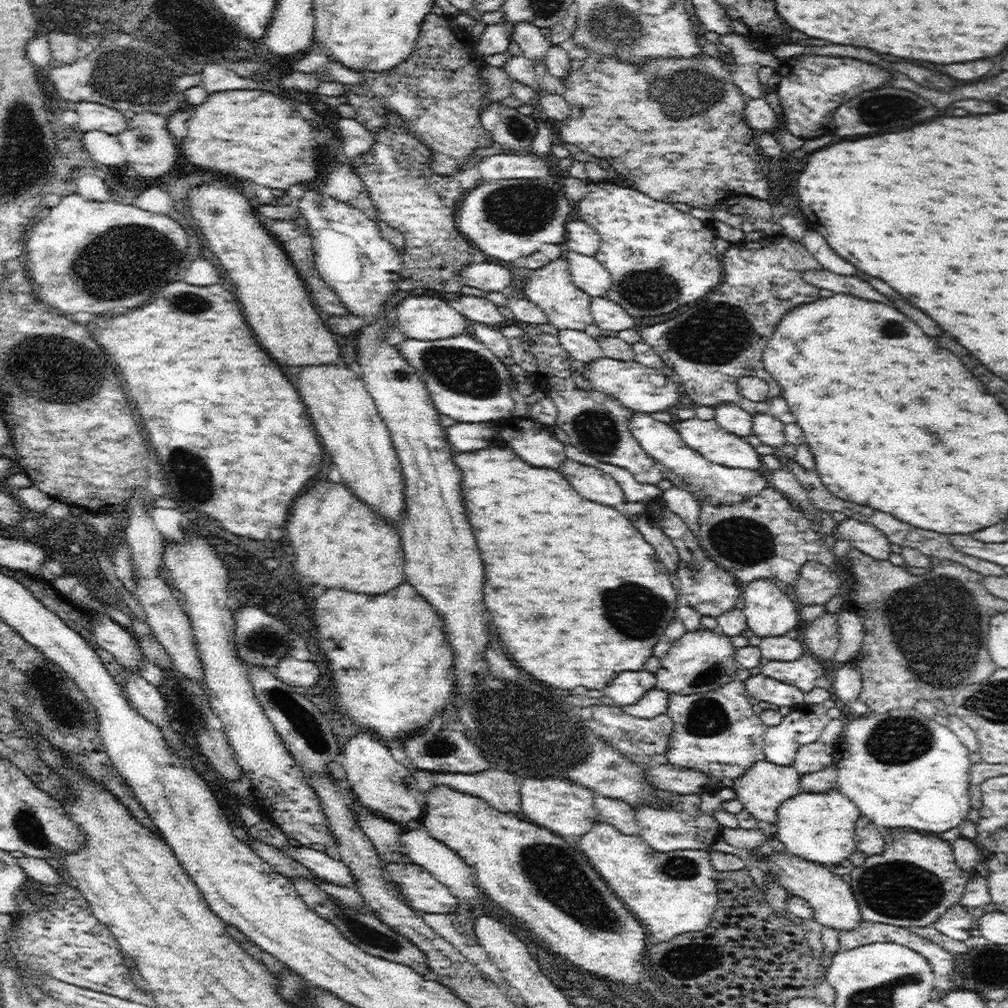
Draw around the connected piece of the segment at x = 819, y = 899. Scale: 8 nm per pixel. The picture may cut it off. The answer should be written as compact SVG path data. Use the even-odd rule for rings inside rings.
M770 852L760 860L756 860L764 871L765 876L771 876L773 880L783 886L789 896L798 896L808 901L814 909L814 920L823 926L829 926L838 930L856 930L862 921L860 909L851 889L849 879L835 874L828 866L812 862L802 857L787 853Z

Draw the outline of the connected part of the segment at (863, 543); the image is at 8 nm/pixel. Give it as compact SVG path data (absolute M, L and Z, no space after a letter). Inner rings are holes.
M855 519L842 520L835 529L835 535L842 540L848 540L852 547L876 560L888 560L892 554L888 537L872 524Z

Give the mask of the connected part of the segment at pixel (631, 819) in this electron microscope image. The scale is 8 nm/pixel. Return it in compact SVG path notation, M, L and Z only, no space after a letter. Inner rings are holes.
M604 796L595 798L598 822L608 822L608 824L616 826L622 834L639 834L636 811L627 802L610 800Z

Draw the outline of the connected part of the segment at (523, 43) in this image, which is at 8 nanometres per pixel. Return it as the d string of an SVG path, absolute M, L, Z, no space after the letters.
M518 22L514 26L513 39L520 47L522 55L535 63L542 62L552 46L547 32L529 22Z

